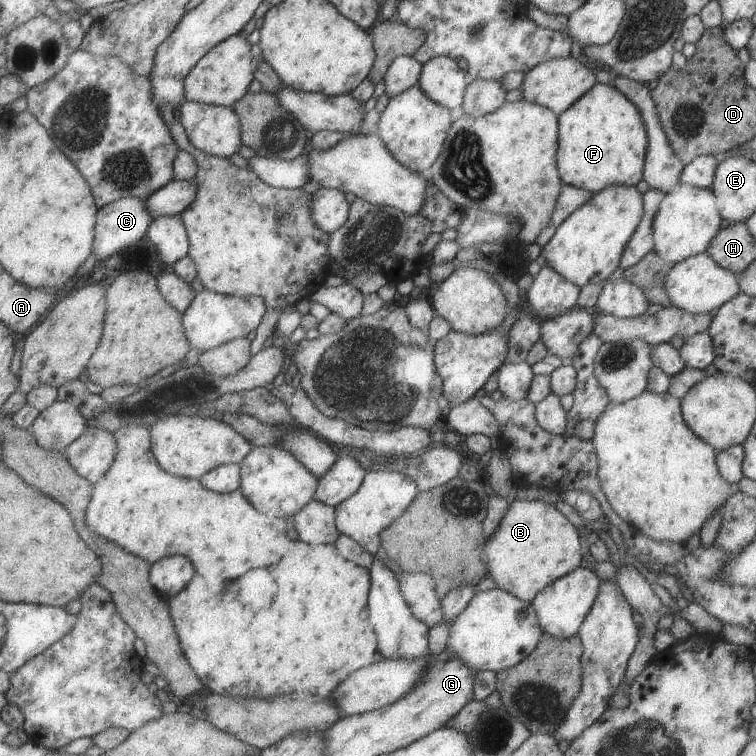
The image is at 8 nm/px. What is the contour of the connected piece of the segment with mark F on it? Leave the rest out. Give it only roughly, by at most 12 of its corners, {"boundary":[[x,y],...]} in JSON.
{"boundary":[[593,83],[557,118],[563,184],[596,193],[642,180],[646,130]]}

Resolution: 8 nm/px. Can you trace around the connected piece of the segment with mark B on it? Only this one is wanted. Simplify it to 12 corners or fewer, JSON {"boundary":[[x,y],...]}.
{"boundary":[[513,499],[485,539],[496,586],[530,603],[581,564],[553,504]]}

